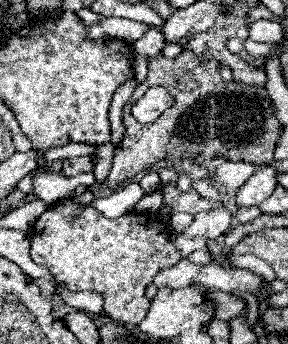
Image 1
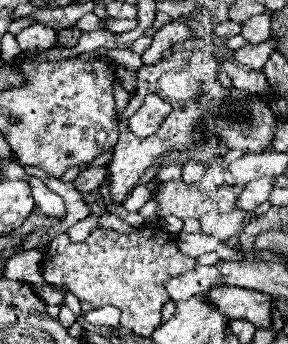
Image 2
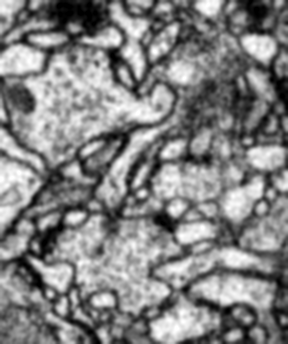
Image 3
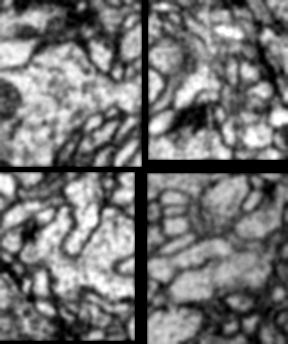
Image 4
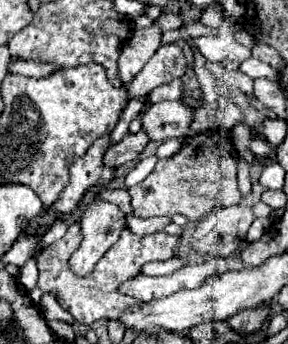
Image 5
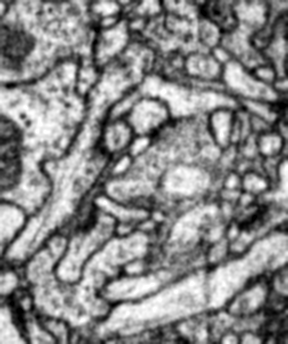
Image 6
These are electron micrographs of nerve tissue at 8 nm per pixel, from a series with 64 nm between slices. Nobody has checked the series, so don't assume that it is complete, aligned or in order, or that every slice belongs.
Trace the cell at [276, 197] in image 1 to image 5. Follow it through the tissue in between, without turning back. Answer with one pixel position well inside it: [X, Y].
[276, 200]

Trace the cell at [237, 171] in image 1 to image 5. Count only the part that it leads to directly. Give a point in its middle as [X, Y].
[272, 177]

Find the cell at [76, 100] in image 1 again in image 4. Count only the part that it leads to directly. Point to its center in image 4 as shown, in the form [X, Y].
[31, 112]

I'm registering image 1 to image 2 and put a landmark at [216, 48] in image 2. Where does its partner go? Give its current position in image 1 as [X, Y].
[224, 48]

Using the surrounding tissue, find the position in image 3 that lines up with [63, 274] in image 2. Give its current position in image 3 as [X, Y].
[65, 255]

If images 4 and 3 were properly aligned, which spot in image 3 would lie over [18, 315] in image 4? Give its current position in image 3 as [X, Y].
[37, 321]

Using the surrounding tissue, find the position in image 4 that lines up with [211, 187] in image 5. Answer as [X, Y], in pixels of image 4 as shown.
[201, 152]

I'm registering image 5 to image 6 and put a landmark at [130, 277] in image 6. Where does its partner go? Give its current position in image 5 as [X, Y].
[139, 279]

